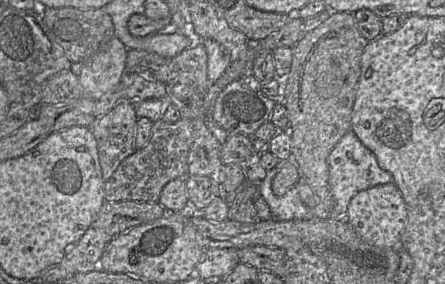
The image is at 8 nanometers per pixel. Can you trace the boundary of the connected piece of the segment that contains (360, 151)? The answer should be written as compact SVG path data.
M353 131L347 132L328 157L329 185L335 200L334 215L344 218L351 199L360 191L377 185L393 183L393 176L381 169L375 155L359 140Z

